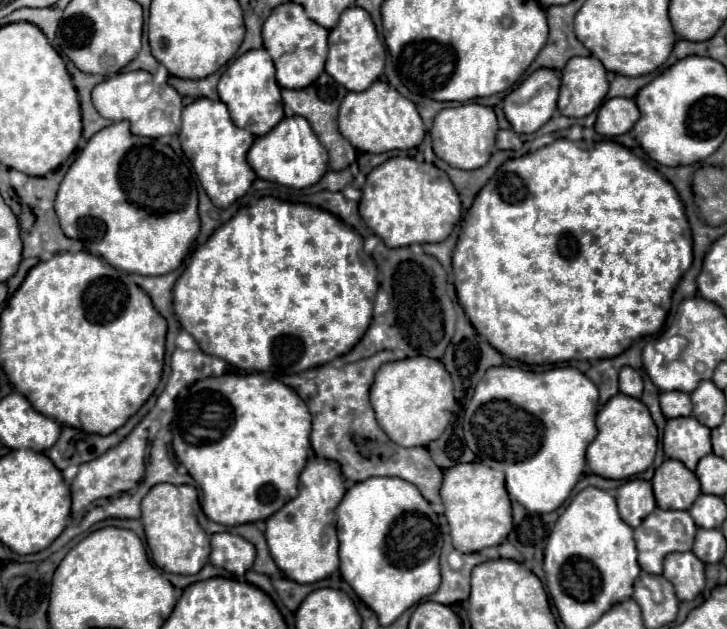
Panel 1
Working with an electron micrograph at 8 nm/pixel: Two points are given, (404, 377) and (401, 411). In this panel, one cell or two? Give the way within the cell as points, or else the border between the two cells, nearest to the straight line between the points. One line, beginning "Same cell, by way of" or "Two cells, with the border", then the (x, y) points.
Same cell, by way of (403, 394)

